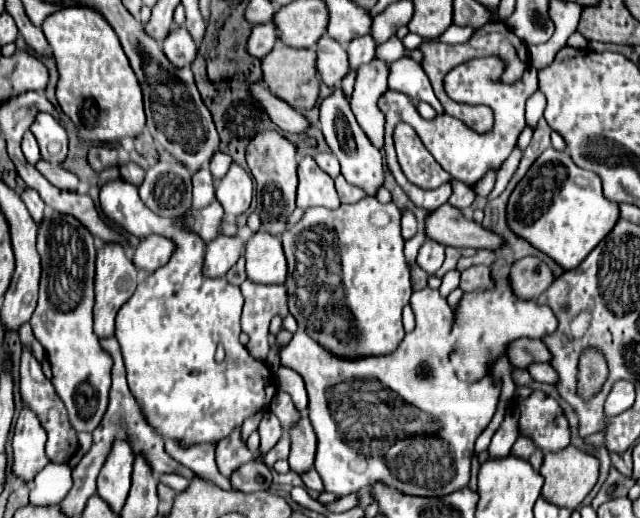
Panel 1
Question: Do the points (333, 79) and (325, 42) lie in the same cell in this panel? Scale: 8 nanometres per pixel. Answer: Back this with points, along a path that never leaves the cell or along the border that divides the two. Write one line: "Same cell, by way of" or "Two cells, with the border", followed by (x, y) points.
Same cell, by way of (336, 59)

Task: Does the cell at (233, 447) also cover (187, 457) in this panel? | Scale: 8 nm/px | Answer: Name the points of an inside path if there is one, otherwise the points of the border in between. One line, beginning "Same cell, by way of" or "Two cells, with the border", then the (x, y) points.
Two cells, with the border (216, 444), (216, 468), (218, 468), (218, 472), (222, 476), (225, 476), (227, 479), (230, 479)

